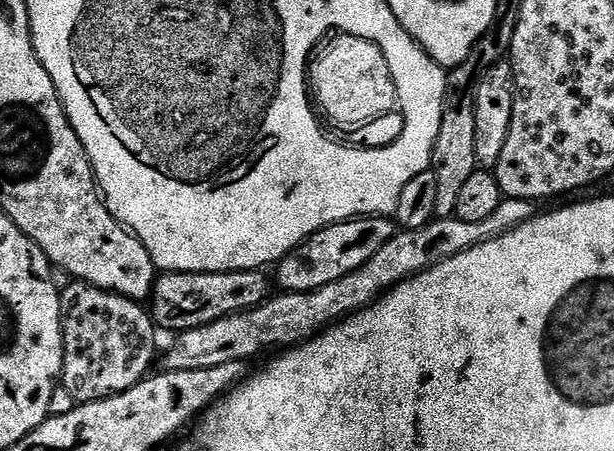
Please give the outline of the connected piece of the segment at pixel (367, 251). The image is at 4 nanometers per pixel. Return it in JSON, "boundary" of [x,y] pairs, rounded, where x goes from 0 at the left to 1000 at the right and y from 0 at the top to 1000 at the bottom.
{"boundary":[[[585,479],[581,488],[555,488],[523,506],[476,552],[451,588],[451,636],[454,630],[459,647],[521,643],[521,634],[534,634],[534,625],[547,625],[547,616],[560,616],[560,608],[586,599],[599,572],[607,572],[624,545],[632,545],[643,512],[643,490],[625,479]]]}

